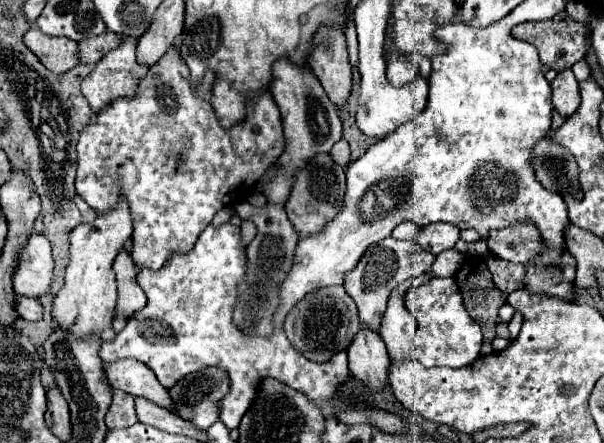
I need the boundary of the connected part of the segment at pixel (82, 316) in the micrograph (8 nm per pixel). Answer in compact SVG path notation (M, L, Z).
M125 197L117 199L117 205L107 213L97 213L93 221L81 223L69 235L69 263L65 271L65 283L53 299L53 319L61 327L67 327L73 335L85 337L89 333L101 333L111 327L113 307L117 301L113 261L125 243L133 235L131 213Z

